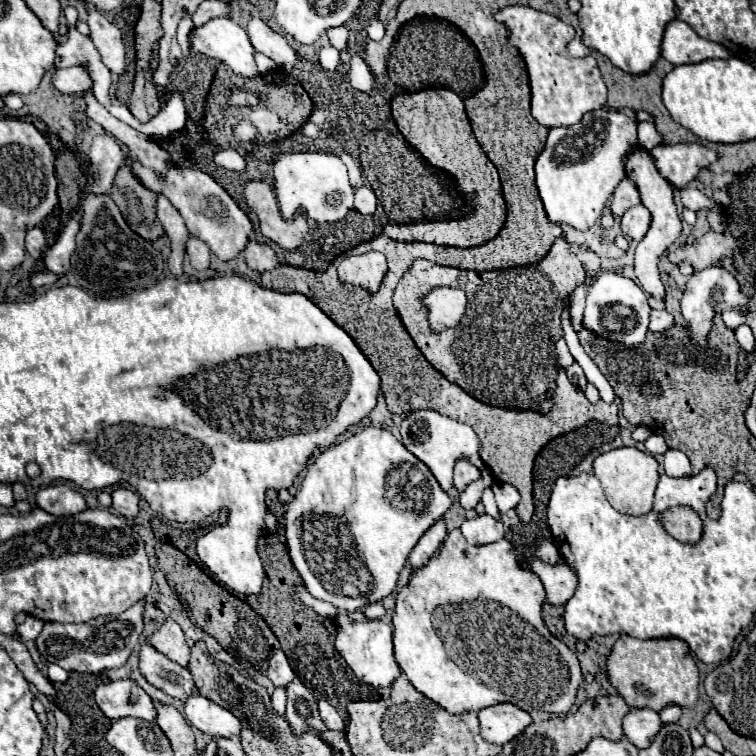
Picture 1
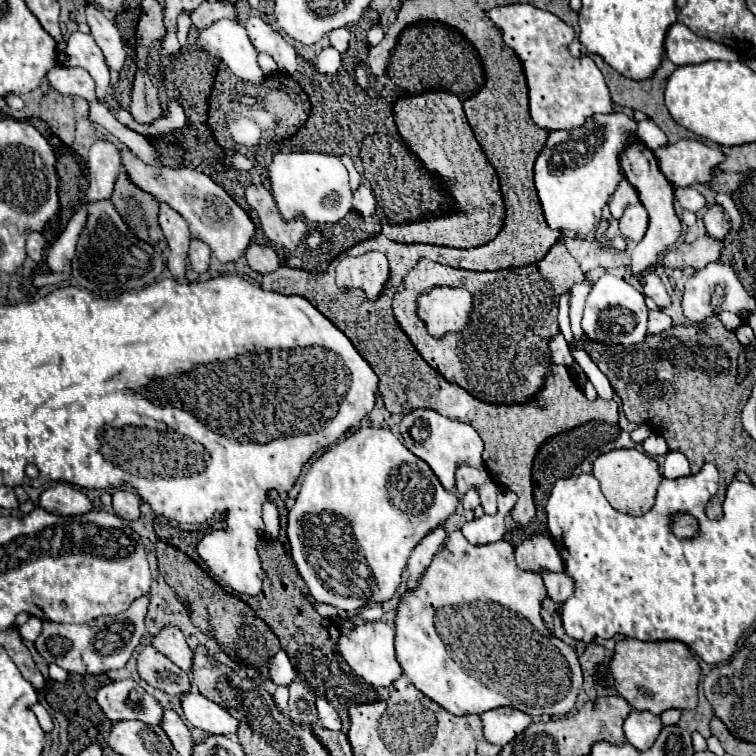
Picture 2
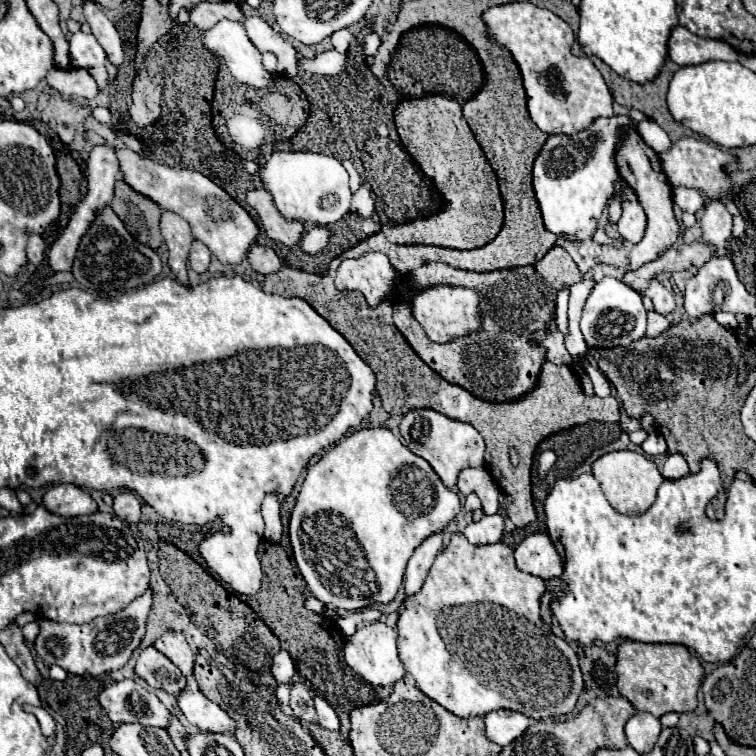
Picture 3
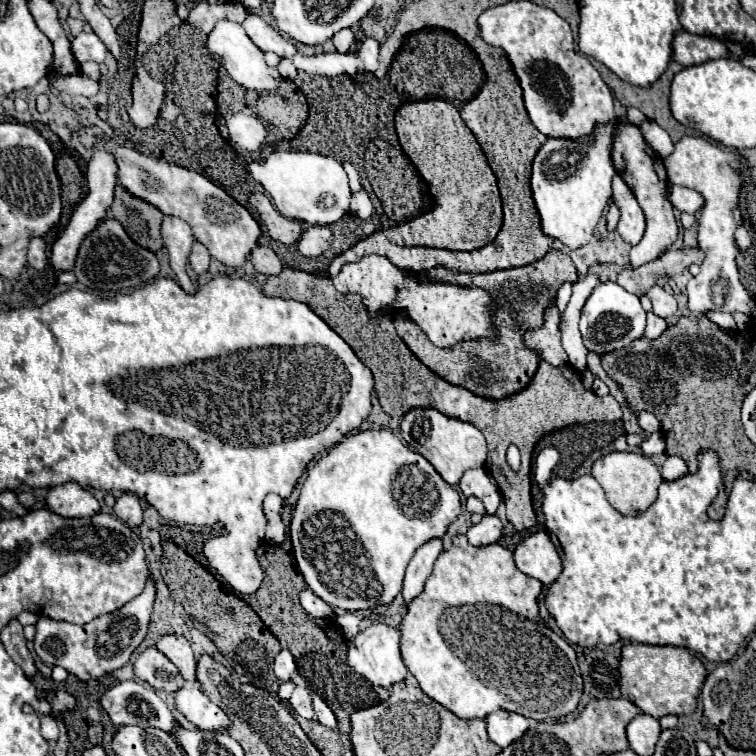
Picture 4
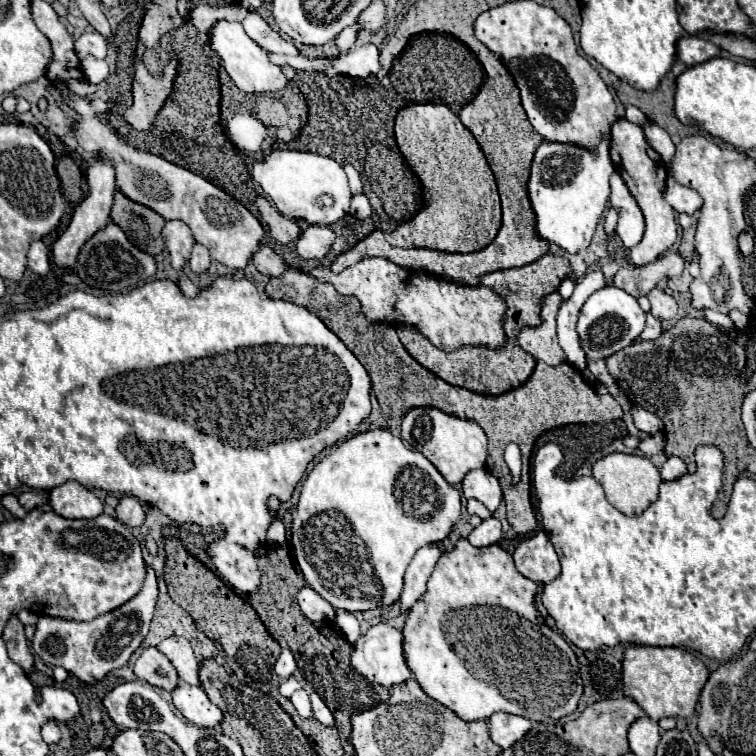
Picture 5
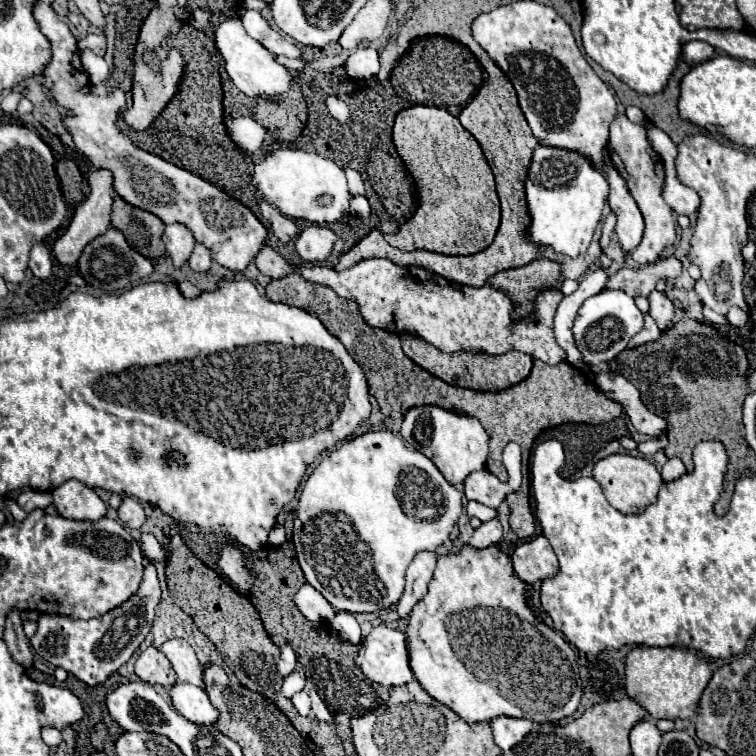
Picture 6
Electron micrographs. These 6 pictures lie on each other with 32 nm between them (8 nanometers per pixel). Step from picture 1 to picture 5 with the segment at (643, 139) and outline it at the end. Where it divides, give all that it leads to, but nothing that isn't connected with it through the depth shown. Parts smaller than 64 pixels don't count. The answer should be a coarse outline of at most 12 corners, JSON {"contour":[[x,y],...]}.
{"contour":[[644,124],[648,144],[670,166],[676,146],[660,126]]}

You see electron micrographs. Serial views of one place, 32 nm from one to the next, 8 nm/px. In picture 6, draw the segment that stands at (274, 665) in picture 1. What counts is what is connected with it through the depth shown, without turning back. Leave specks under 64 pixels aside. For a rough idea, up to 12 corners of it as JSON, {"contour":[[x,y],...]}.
{"contour":[[290,644],[280,648],[278,672],[288,676],[296,670],[296,654]]}

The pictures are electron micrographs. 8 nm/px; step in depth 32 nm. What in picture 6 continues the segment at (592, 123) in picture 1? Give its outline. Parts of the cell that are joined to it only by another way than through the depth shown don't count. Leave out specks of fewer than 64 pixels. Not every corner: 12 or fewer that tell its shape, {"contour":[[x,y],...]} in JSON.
{"contour":[[538,146],[524,182],[526,240],[586,252],[606,166]]}

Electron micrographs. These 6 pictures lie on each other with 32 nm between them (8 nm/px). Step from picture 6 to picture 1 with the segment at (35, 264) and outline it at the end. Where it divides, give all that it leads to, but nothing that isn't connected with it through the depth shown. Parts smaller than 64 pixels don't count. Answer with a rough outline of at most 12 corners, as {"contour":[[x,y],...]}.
{"contour":[[30,228],[26,234],[26,252],[40,258],[46,238],[42,228]]}

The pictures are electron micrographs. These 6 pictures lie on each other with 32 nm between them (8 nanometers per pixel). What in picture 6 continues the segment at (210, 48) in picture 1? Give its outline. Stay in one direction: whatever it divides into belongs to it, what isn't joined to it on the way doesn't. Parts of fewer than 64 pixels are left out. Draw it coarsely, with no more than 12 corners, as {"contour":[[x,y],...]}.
{"contour":[[240,20],[216,30],[216,48],[246,96],[276,98],[292,70]]}

